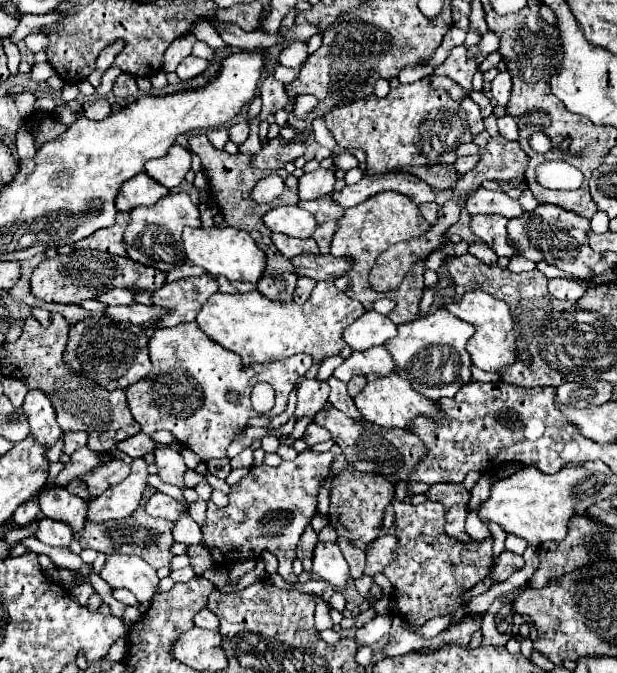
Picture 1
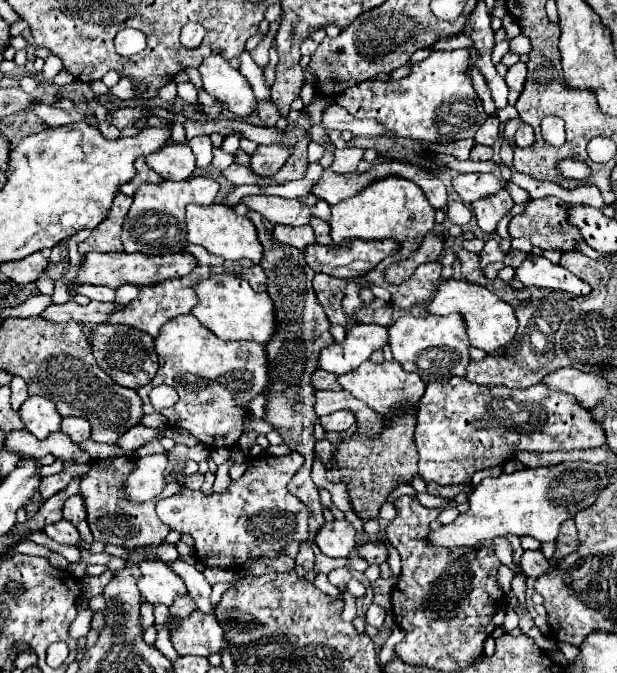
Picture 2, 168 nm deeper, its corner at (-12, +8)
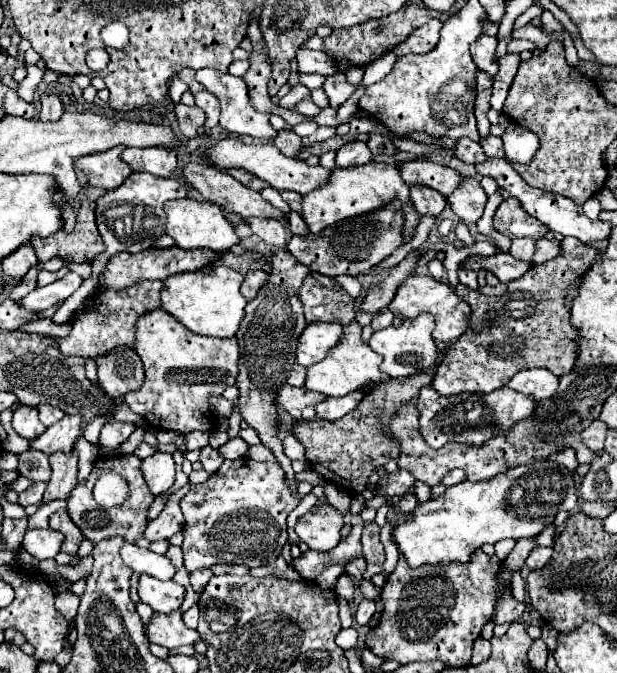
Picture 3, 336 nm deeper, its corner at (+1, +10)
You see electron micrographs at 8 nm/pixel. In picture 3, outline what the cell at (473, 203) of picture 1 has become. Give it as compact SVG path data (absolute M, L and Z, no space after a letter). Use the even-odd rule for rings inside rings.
M411 160L399 164L399 174L407 186L427 186L449 196L459 186L459 172L431 160Z

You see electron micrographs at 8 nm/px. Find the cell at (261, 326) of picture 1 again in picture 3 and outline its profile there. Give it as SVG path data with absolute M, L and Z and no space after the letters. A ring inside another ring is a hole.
M211 264L209 268L197 272L181 272L163 282L161 308L195 334L231 338L239 330L239 322L245 316L247 300L239 292L241 282L243 276L237 270L221 264Z

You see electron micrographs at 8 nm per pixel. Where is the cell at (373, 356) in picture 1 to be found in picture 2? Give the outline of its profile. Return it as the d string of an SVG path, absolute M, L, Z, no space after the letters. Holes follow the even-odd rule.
M356 324L342 342L326 346L320 354L320 368L334 374L348 374L362 362L370 360L372 352L388 344L388 330L378 324Z

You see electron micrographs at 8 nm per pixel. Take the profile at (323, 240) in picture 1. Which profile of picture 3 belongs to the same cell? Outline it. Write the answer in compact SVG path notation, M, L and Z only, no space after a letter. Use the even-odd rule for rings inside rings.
M291 212L289 214L289 232L291 234L309 234L309 230L307 230L307 226L305 226L305 220L301 220L301 214L297 214L297 212Z

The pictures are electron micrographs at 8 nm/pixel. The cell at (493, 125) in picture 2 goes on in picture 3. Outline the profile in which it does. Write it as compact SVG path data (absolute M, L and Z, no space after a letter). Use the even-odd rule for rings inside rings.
M487 136L485 140L481 140L483 144L483 150L489 158L505 158L505 152L503 152L503 142L501 138L495 138L495 136Z

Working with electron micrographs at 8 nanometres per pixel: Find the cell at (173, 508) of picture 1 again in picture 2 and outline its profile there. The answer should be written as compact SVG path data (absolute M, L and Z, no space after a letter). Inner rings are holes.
M296 452L254 458L228 492L204 496L200 490L182 486L178 494L156 504L158 518L196 540L194 550L204 566L234 568L254 558L276 558L288 542L308 542L308 508L286 488L302 464L304 456Z

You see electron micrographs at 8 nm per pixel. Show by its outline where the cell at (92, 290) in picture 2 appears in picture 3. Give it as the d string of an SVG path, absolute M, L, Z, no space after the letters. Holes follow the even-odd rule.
M67 272L61 280L47 284L47 286L41 286L41 288L35 288L31 294L23 296L21 300L15 300L15 304L19 304L25 310L41 312L41 310L51 308L57 302L69 298L81 286L81 282L83 280L75 272Z

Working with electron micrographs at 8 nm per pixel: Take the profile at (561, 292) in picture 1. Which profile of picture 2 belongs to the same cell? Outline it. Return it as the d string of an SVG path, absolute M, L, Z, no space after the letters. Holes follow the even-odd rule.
M530 254L520 268L516 268L516 278L524 286L546 286L552 290L564 290L574 296L590 294L590 286L582 282L578 276L568 272L566 268L552 264L544 256Z

